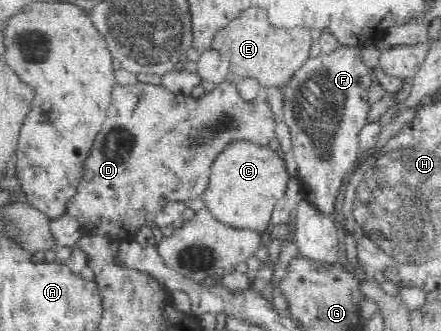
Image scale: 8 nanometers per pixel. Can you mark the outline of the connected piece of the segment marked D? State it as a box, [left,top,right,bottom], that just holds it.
[64,81,274,237]

